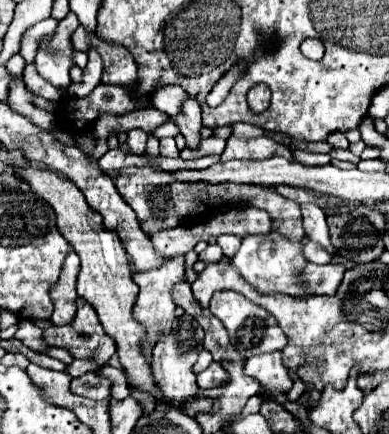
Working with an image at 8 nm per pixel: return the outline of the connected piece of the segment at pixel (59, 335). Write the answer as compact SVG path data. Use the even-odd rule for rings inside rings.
M83 297L77 299L73 323L65 327L51 325L45 329L43 337L51 347L67 349L75 359L93 359L99 361L99 365L105 365L115 353L115 341L105 335L95 309Z

